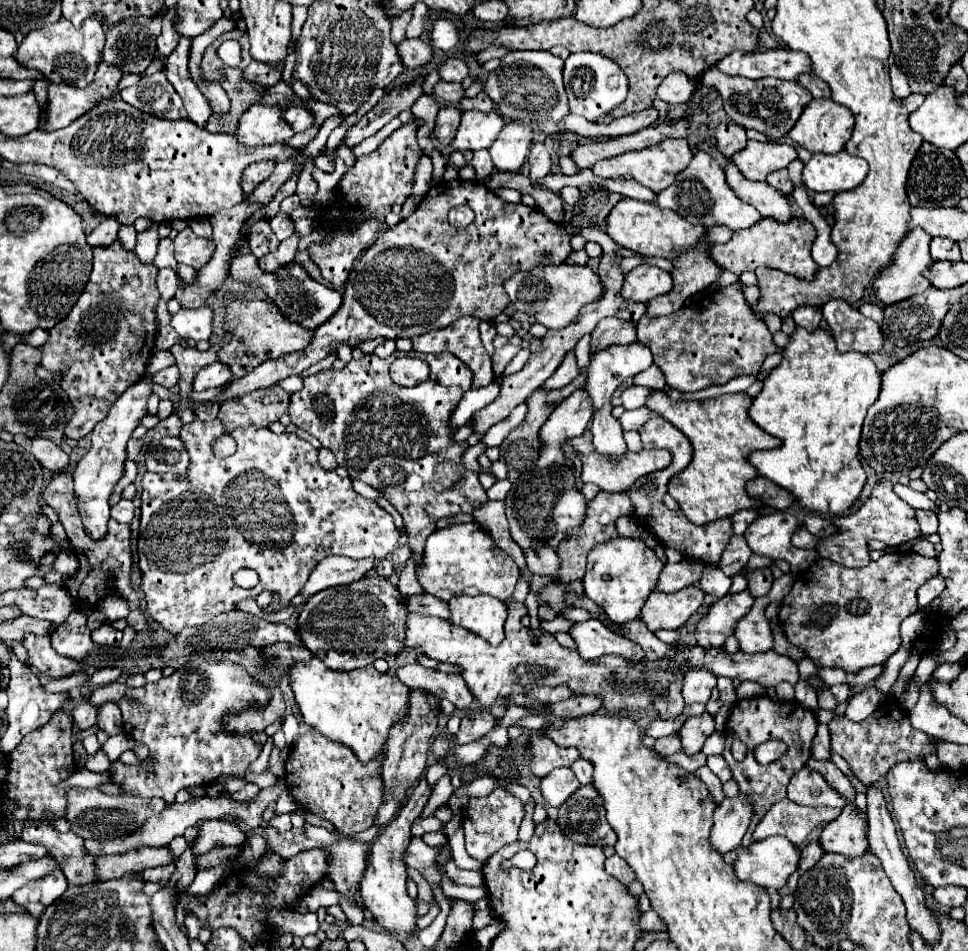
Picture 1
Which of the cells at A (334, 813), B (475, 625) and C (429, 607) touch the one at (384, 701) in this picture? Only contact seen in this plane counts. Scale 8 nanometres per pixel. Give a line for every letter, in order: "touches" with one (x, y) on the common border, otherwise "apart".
A: touches (344, 744)
B: apart
C: apart

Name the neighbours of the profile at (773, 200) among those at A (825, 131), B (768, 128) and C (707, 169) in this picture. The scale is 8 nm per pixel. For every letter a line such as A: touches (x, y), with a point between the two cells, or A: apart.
A: apart
B: apart
C: touches (738, 196)

